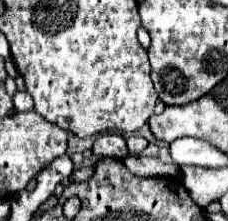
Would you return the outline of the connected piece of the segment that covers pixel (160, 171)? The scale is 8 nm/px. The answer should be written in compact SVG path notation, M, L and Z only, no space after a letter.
M127 155L123 163L137 177L177 177L181 175L181 169L177 165L167 165L155 157Z

